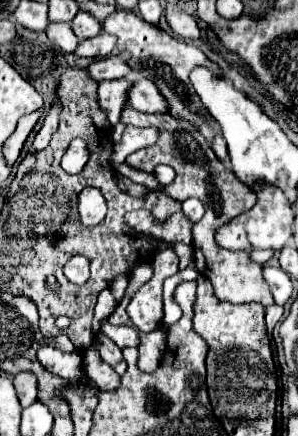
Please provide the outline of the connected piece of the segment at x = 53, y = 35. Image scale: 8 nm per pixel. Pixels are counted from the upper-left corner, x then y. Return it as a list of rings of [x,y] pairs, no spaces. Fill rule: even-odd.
[[[57,21],[57,23],[49,23],[47,29],[45,29],[49,41],[57,47],[61,47],[63,51],[67,53],[73,53],[79,39],[75,37],[73,29],[71,29],[71,23],[65,23],[65,21]]]

